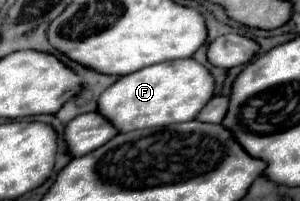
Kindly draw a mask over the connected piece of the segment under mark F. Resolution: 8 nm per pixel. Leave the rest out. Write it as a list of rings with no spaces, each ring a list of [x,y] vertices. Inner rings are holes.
[[[192,58],[170,60],[118,78],[100,94],[96,112],[100,112],[100,116],[104,116],[120,134],[124,134],[142,128],[194,120],[194,116],[200,112],[200,106],[204,106],[212,94],[214,78],[202,64]]]

